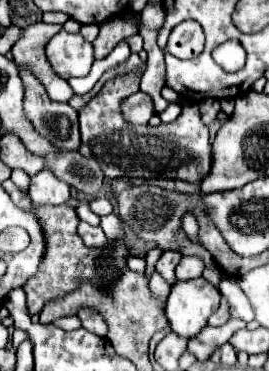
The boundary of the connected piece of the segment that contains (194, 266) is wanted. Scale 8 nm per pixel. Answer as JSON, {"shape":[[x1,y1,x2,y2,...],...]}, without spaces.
{"shape":[[183,256,177,270,175,270,175,276,177,276,177,282,183,282,183,280,191,280,191,278,199,278,203,272,203,260,197,258,197,256]]}

